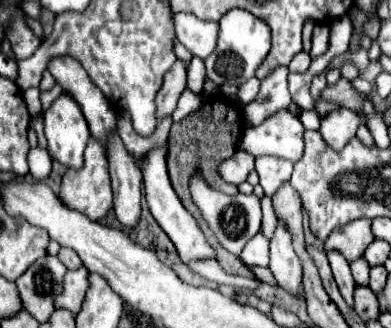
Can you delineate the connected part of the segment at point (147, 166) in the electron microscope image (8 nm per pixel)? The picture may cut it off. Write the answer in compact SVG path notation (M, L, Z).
M160 145L152 151L148 151L148 157L144 157L142 161L142 173L144 173L144 191L146 191L146 201L148 201L148 209L154 215L154 219L158 221L158 225L166 231L166 235L172 239L172 243L176 245L180 259L184 263L188 263L190 259L206 259L206 257L214 257L212 247L206 243L204 235L200 233L196 219L182 207L180 199L176 197L170 177L168 177L168 167L164 157L168 155L168 145Z

